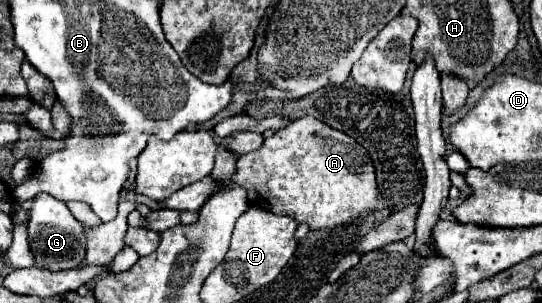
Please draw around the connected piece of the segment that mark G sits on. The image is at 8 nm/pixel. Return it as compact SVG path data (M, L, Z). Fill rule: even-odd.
M36 193L36 197L32 199L32 209L28 219L28 241L36 257L34 265L50 271L80 267L86 251L82 225L72 217L64 201L52 199L52 195L44 195L44 193Z

